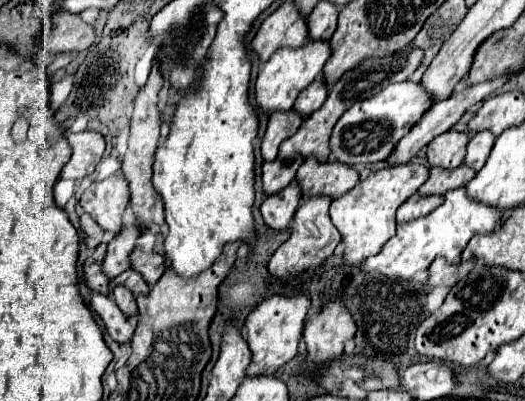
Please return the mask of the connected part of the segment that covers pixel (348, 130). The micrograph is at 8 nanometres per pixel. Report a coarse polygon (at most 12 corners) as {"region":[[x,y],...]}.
{"region":[[420,81],[354,103],[334,127],[332,157],[386,161],[432,107]]}

